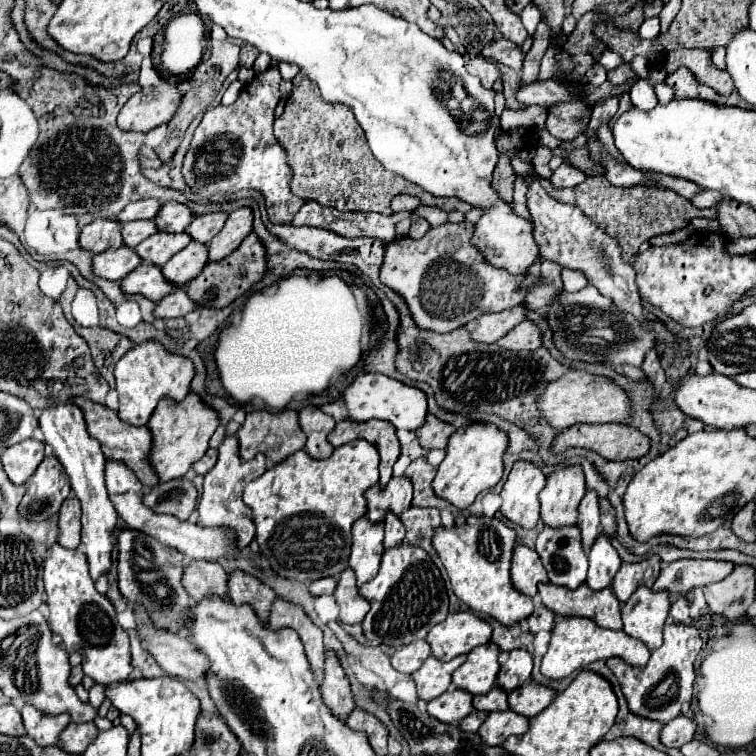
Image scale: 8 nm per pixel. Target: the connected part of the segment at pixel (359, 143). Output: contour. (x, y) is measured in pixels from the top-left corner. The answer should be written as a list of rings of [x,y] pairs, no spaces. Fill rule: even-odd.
[[[298,73],[294,77],[292,85],[294,87],[292,87],[292,93],[286,101],[286,109],[274,121],[274,133],[276,133],[278,141],[284,143],[284,149],[288,151],[288,165],[292,165],[292,171],[294,171],[290,189],[296,197],[314,199],[314,201],[320,201],[322,205],[330,205],[330,207],[336,207],[340,211],[376,211],[382,215],[392,213],[390,201],[398,193],[416,195],[416,197],[420,197],[422,205],[436,205],[436,207],[442,207],[444,211],[468,213],[472,209],[470,203],[466,203],[458,197],[436,197],[436,195],[420,189],[418,185],[410,183],[408,179],[404,179],[396,173],[388,173],[380,165],[380,161],[376,161],[376,157],[372,157],[372,151],[368,149],[368,141],[364,137],[364,131],[360,129],[358,121],[354,119],[354,113],[346,105],[328,105],[326,101],[322,101],[316,85],[312,85],[312,81],[308,81],[308,77],[304,77],[302,73]]]

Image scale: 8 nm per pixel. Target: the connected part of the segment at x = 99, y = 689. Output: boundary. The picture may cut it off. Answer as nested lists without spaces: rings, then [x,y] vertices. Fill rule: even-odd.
[[[96,683],[96,685],[92,685],[92,689],[88,691],[88,695],[90,695],[90,703],[92,703],[96,709],[98,709],[98,707],[102,705],[102,701],[106,699],[106,689],[108,689],[108,687]]]

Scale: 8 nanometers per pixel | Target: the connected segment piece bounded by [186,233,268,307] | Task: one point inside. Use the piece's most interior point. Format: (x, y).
(221, 282)

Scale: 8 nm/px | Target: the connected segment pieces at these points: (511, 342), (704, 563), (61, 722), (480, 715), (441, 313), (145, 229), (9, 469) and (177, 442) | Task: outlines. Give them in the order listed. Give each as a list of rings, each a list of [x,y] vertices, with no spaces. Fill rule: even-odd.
[[[522,321],[520,325],[516,325],[516,329],[512,329],[512,333],[504,335],[496,345],[512,351],[522,351],[522,349],[532,351],[542,345],[542,331],[538,323]]]
[[[678,559],[672,561],[666,569],[660,571],[654,591],[668,589],[670,593],[684,595],[696,585],[708,585],[720,581],[732,573],[734,563],[730,561],[714,561],[714,559]]]
[[[30,705],[22,707],[22,719],[24,719],[24,727],[26,727],[28,737],[32,737],[42,747],[56,745],[58,739],[60,739],[60,733],[70,723],[68,713],[62,713],[62,715],[56,715],[56,717],[48,717],[48,715],[38,713]]]
[[[472,711],[468,717],[464,717],[460,721],[460,727],[468,729],[468,731],[478,731],[480,725],[486,721],[486,717],[488,717],[488,711]]]
[[[462,221],[430,227],[422,239],[402,237],[386,245],[380,281],[406,299],[418,327],[450,333],[484,313],[504,311],[524,303],[528,291],[542,283],[536,281],[530,287],[522,287],[528,273],[514,275],[488,263],[488,259],[472,243],[472,235],[474,225]]]
[[[140,219],[140,221],[128,221],[124,223],[124,243],[128,247],[136,247],[140,241],[156,233],[156,221],[154,219]]]
[[[32,437],[8,447],[2,453],[4,471],[8,479],[14,481],[16,485],[26,483],[42,459],[44,459],[44,441],[38,441]]]
[[[192,391],[184,397],[184,401],[174,401],[170,397],[164,397],[158,403],[156,411],[152,413],[148,421],[148,427],[152,429],[152,435],[154,435],[154,447],[150,453],[150,461],[162,483],[182,477],[190,469],[190,465],[206,453],[210,437],[214,435],[218,423],[220,423],[220,417],[216,409],[208,407],[200,399],[200,395]]]

